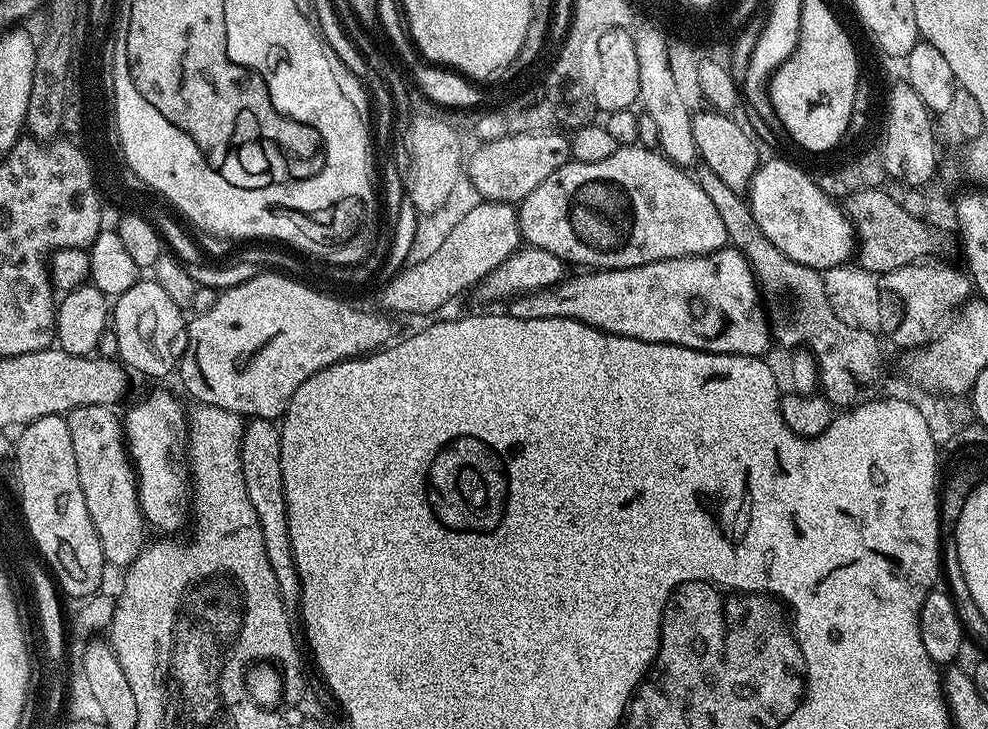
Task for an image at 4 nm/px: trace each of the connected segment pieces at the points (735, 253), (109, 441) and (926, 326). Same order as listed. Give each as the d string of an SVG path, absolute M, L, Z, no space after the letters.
M725 246L705 256L670 258L637 268L592 270L584 275L588 276L569 277L552 289L541 289L515 297L507 305L507 315L523 320L562 316L570 320L581 320L591 328L613 332L616 336L638 338L642 342L677 344L703 352L763 357L770 345L770 325L756 275L748 265L748 259L734 247Z
M91 404L90 406L82 406L67 413L66 419L70 426L70 442L74 442L74 462L78 466L78 482L82 486L82 494L86 498L86 510L90 514L90 522L94 522L94 530L98 534L98 542L102 542L105 561L111 567L113 564L114 567L120 568L119 570L124 570L134 562L134 558L138 558L138 554L145 546L146 537L144 537L144 528L146 529L146 521L144 515L140 513L140 499L136 493L136 470L132 467L132 460L128 456L128 446L124 439L124 426L121 417L119 415L115 416L112 412L115 411L109 405Z
M933 261L917 262L883 273L879 279L881 331L898 334L898 342L909 348L923 347L941 331L950 314L959 311L971 297L972 283L965 271Z

